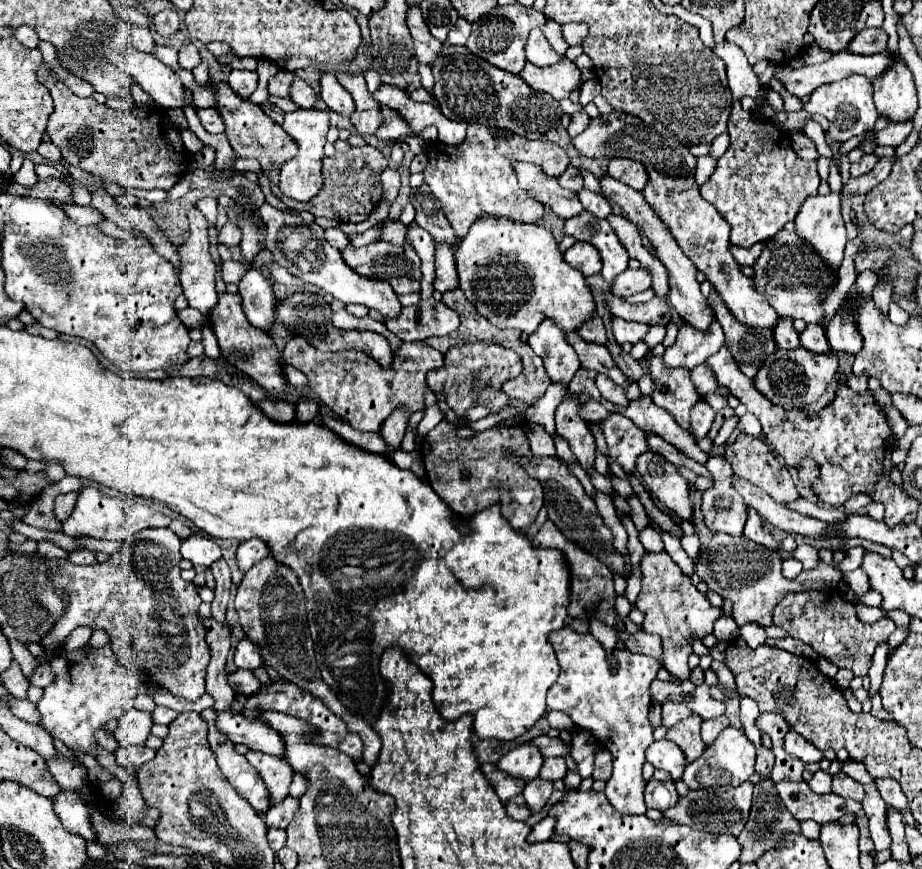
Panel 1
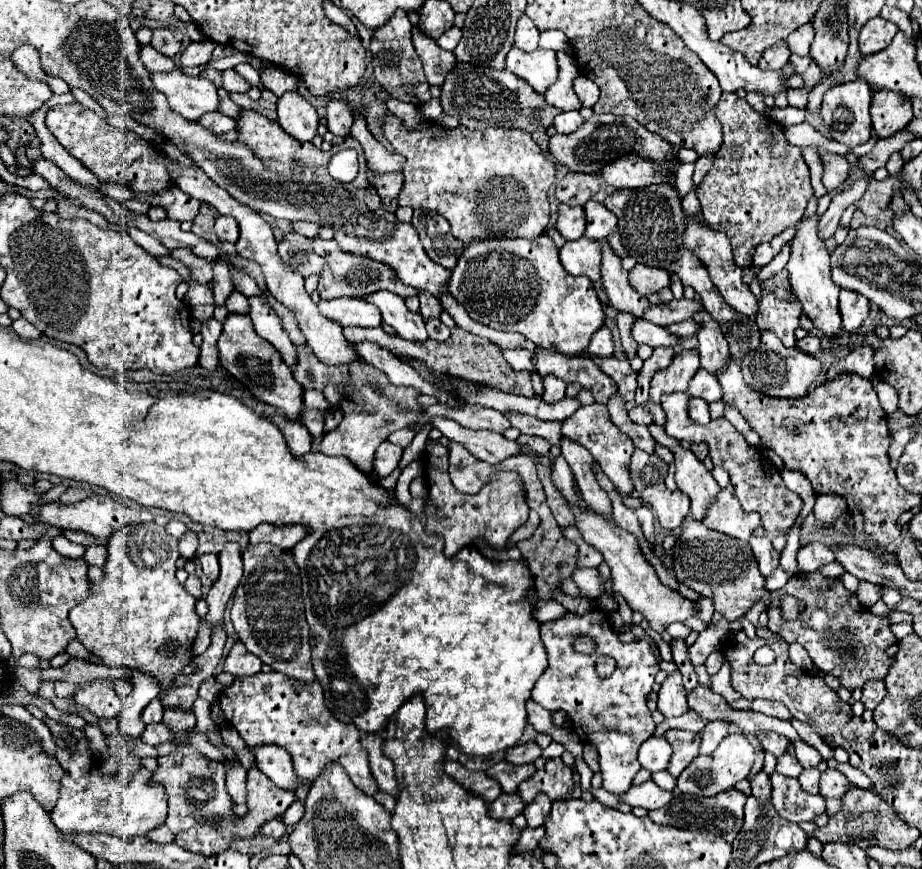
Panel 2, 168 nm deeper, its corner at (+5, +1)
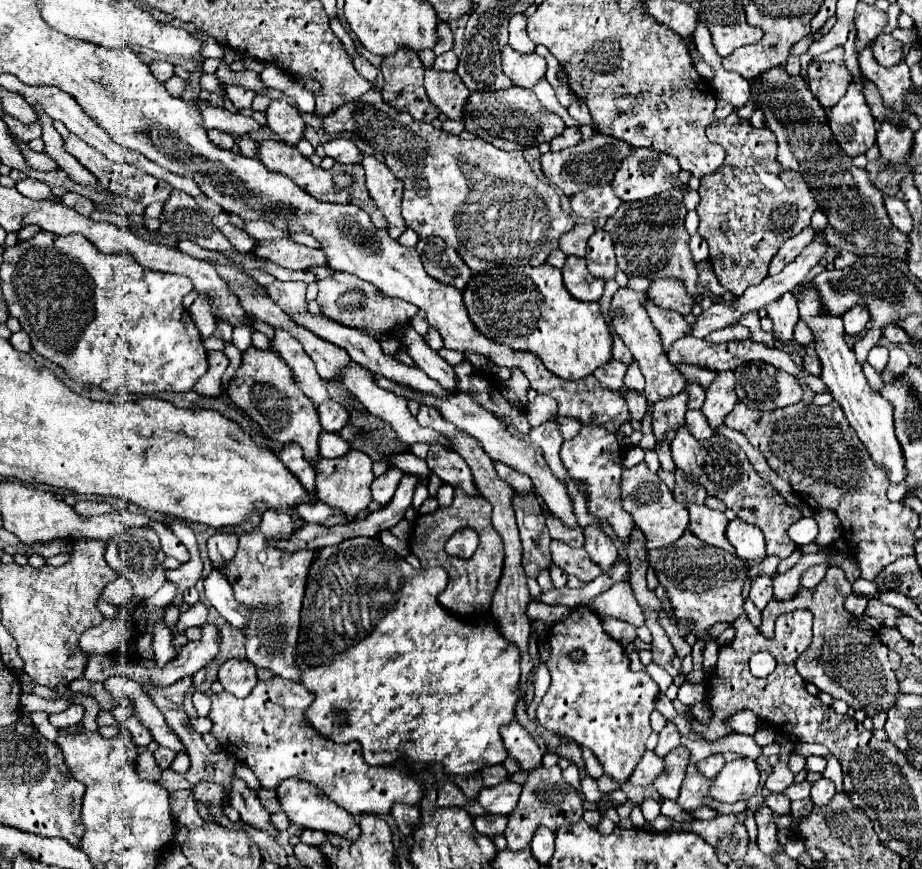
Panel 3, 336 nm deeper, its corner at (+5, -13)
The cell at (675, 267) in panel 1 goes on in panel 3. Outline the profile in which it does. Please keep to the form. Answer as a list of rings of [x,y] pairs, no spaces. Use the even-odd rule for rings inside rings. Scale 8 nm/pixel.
[[[716,372],[716,382],[708,386],[706,402],[702,406],[702,412],[714,430],[724,424],[724,418],[732,410],[736,400],[738,398],[734,392],[734,372]]]

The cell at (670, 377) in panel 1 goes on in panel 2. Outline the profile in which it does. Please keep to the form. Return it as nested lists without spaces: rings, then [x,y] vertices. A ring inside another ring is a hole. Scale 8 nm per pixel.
[[[682,392],[664,396],[662,408],[666,412],[666,432],[668,432],[668,436],[676,438],[678,442],[682,442],[682,440],[690,440],[690,442],[696,442],[696,444],[706,442],[712,464],[722,466],[730,474],[736,498],[740,500],[740,504],[748,512],[758,512],[762,516],[762,528],[766,532],[790,530],[794,520],[798,518],[798,514],[802,510],[802,498],[798,494],[790,492],[784,486],[778,468],[774,468],[772,462],[764,454],[760,454],[758,448],[750,446],[746,442],[746,438],[726,418],[711,420],[706,426],[692,424],[690,416],[688,416],[688,400],[690,400],[690,396],[682,394]]]

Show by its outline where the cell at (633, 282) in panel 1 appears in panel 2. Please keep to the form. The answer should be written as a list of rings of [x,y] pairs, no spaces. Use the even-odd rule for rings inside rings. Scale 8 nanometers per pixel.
[[[636,264],[636,268],[630,270],[630,284],[642,296],[650,296],[654,292],[660,292],[662,288],[670,288],[672,276],[662,268],[650,268],[644,264]]]

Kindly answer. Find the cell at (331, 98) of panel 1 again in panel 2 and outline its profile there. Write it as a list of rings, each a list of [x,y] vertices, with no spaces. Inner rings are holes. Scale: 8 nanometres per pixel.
[[[330,100],[328,102],[328,132],[332,132],[334,136],[350,136],[350,126],[354,122],[354,116],[352,116],[352,110],[350,106],[346,106],[344,102],[340,100]]]

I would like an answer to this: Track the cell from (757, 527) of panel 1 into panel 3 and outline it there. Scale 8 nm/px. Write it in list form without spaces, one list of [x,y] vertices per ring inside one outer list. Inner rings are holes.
[[[756,576],[750,586],[750,600],[762,610],[772,600],[772,576]]]

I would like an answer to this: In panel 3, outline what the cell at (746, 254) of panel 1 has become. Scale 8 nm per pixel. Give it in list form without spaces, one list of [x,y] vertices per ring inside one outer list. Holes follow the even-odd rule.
[[[812,226],[804,228],[798,236],[786,240],[786,242],[780,246],[780,250],[776,252],[776,256],[772,258],[768,272],[770,272],[770,274],[778,274],[778,272],[780,272],[786,264],[790,264],[812,240],[814,240],[814,228],[812,228]]]

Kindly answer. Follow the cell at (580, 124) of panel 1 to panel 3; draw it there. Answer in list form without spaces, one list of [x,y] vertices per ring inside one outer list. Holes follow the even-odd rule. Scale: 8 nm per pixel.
[[[568,126],[560,136],[556,136],[556,138],[550,142],[550,148],[552,148],[552,150],[564,150],[564,148],[576,146],[580,140],[582,140],[580,130],[574,128],[574,126]]]

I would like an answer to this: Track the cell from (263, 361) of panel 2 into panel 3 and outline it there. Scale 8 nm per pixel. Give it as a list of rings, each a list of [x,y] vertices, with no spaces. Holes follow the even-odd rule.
[[[250,346],[242,354],[242,364],[228,382],[228,396],[242,408],[254,422],[260,424],[266,436],[280,444],[296,442],[304,450],[304,458],[310,462],[318,460],[318,434],[322,426],[318,422],[316,404],[304,396],[304,392],[292,380],[286,362],[272,350],[258,350]]]

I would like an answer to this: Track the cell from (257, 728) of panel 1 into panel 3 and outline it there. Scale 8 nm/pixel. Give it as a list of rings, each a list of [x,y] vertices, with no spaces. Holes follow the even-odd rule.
[[[288,778],[276,786],[276,798],[282,806],[282,812],[290,818],[292,824],[300,828],[310,828],[310,830],[322,830],[322,832],[336,832],[346,838],[356,838],[360,834],[360,828],[356,824],[356,818],[348,814],[344,808],[336,806],[328,796],[324,796],[316,786],[310,782],[304,782],[300,778]]]

